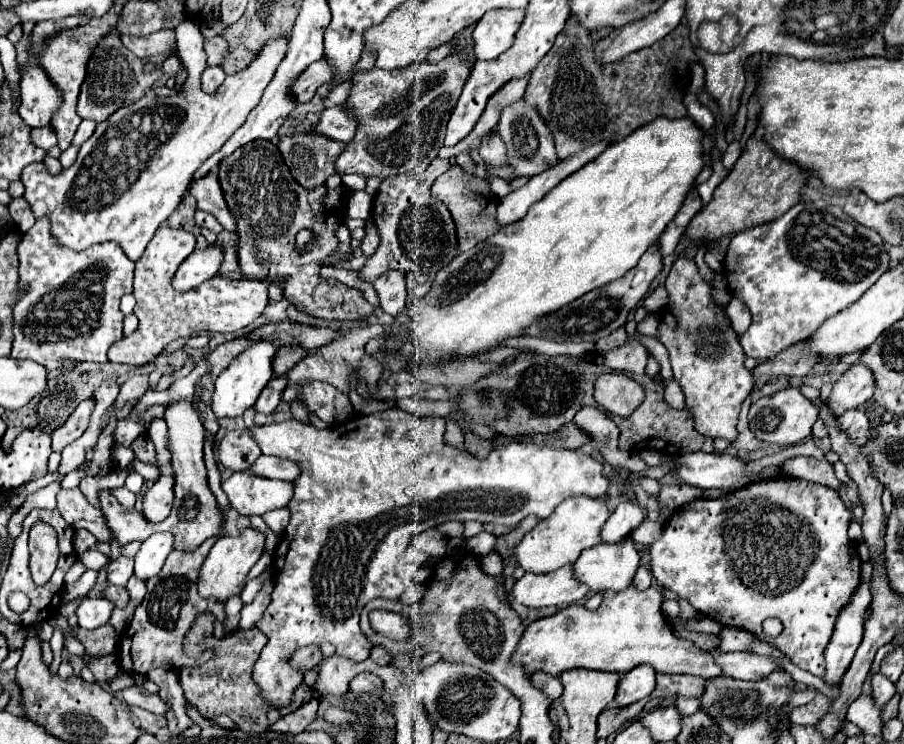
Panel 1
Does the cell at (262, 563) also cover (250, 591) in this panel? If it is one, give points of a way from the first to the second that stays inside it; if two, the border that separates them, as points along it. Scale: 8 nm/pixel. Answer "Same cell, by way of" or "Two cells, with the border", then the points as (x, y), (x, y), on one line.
Two cells, with the border (247, 582), (252, 581), (252, 579), (256, 579), (258, 575), (264, 574)

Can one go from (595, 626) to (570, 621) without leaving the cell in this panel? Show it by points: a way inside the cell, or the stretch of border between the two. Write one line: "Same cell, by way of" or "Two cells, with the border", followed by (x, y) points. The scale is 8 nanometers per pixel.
Same cell, by way of (582, 630)

